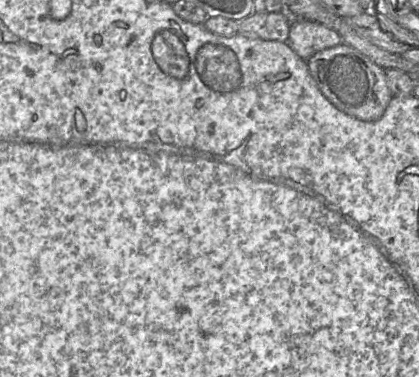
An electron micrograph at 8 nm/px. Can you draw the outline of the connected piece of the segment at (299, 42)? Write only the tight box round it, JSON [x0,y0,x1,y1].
[288,19,340,61]

